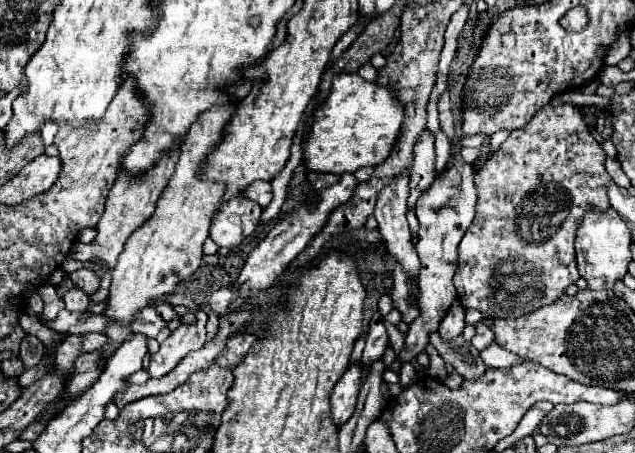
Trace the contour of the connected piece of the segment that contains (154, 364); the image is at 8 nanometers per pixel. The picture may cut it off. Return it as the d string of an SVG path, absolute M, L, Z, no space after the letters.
M197 310L197 320L193 324L181 324L177 330L171 332L171 336L159 346L159 350L149 360L149 376L161 378L167 372L171 372L181 358L185 358L189 352L203 348L205 344L205 322L207 312Z

